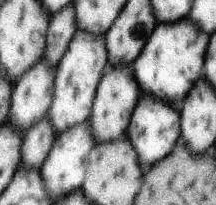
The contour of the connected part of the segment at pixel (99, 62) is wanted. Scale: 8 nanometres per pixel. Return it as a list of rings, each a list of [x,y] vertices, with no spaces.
[[[77,29],[68,51],[58,64],[54,103],[47,113],[52,117],[52,125],[58,131],[58,136],[89,121],[90,115],[93,114],[94,101],[98,97],[98,86],[101,85],[109,64],[110,49],[106,35],[90,35],[90,31]]]

